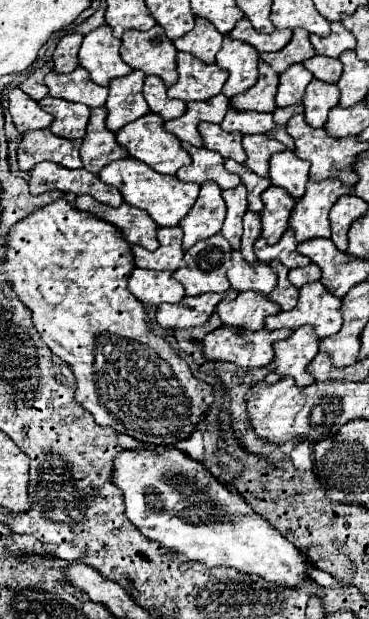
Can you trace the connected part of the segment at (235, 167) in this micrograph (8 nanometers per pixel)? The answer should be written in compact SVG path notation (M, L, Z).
M225 160L225 170L227 172L233 172L241 178L241 182L245 184L247 188L247 200L249 200L249 210L251 212L261 212L263 210L263 202L261 202L261 192L265 188L271 186L271 182L267 178L261 178L261 176L255 176L253 172L249 172L249 168L245 168L243 164L237 164L235 160Z

